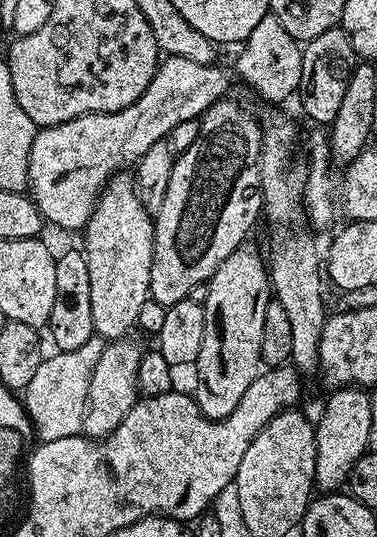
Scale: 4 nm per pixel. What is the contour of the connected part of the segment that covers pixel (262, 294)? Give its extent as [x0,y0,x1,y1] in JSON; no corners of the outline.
[194,243,274,421]

